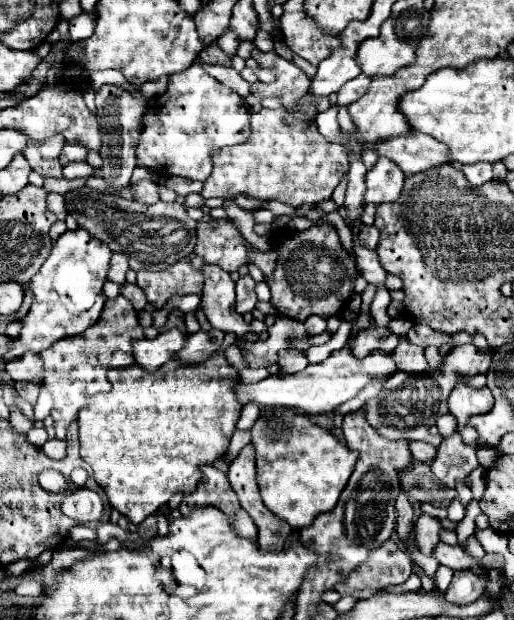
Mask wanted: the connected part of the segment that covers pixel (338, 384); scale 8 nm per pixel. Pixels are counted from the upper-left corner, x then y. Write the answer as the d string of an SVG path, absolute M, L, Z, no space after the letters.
M340 348L332 352L324 362L310 364L302 372L296 374L270 374L268 378L256 382L256 384L236 384L234 392L238 396L238 402L244 406L248 402L258 404L260 408L294 408L302 414L326 414L334 412L340 404L354 398L372 378L384 378L392 370L396 370L396 364L390 354L374 352L362 360L354 358L350 348Z

